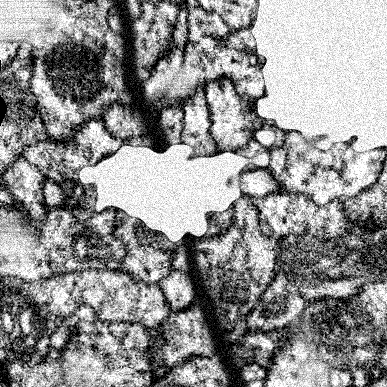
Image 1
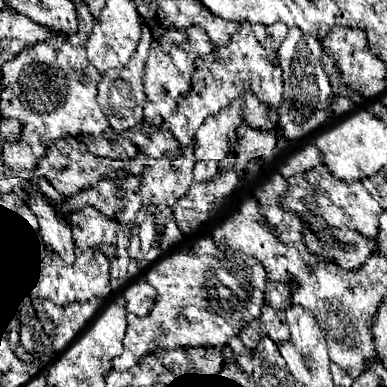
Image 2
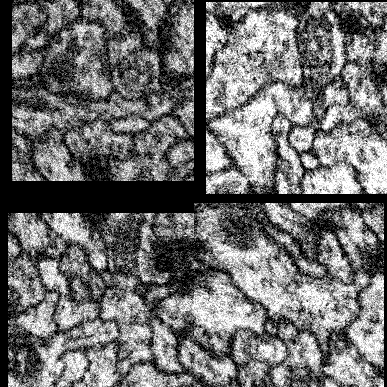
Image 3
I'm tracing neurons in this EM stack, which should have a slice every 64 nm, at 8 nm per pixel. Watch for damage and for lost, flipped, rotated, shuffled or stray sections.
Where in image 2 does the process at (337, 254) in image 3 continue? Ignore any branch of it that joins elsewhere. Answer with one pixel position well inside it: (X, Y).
(348, 249)

